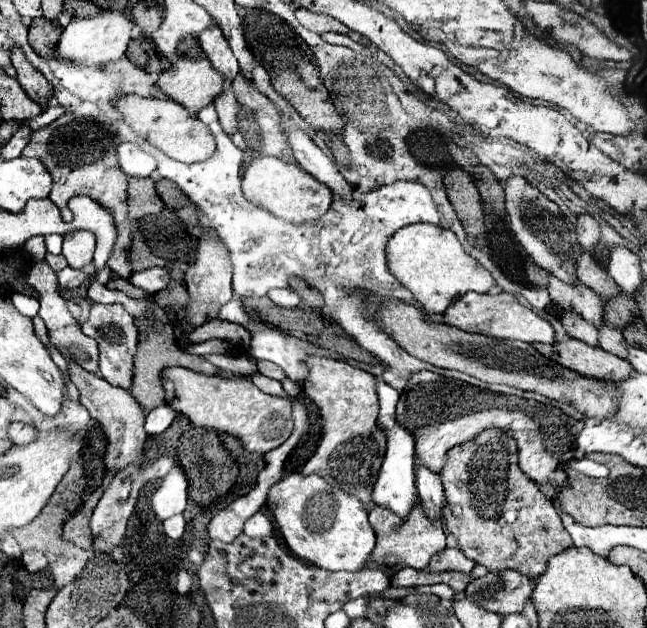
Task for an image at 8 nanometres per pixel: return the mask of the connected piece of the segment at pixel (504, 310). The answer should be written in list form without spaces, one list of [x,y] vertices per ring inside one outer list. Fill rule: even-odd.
[[[466,293],[458,299],[446,313],[446,323],[454,325],[468,333],[482,333],[496,339],[516,339],[528,343],[554,343],[556,331],[554,327],[540,317],[532,307],[524,307],[514,295],[510,293]]]

